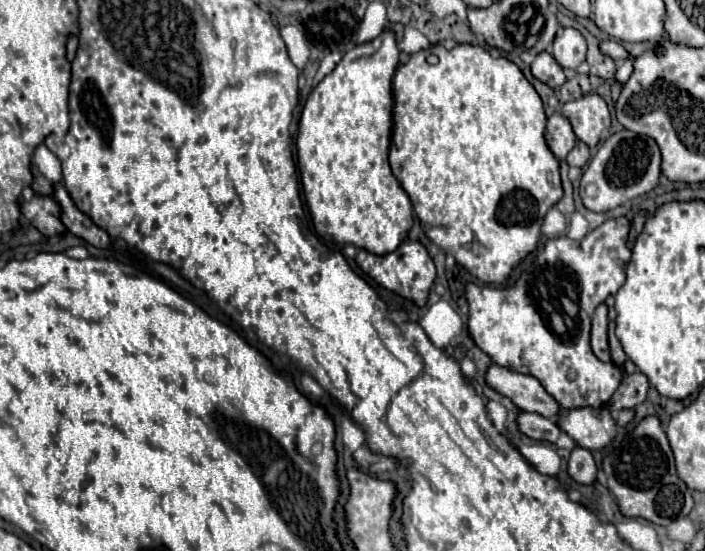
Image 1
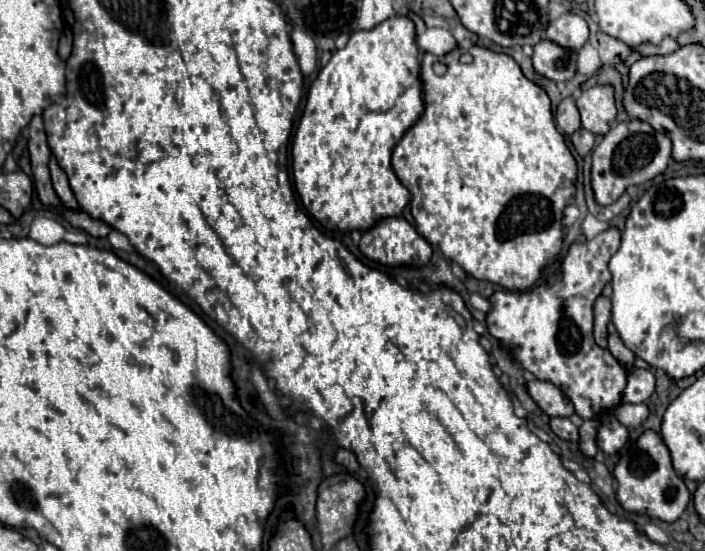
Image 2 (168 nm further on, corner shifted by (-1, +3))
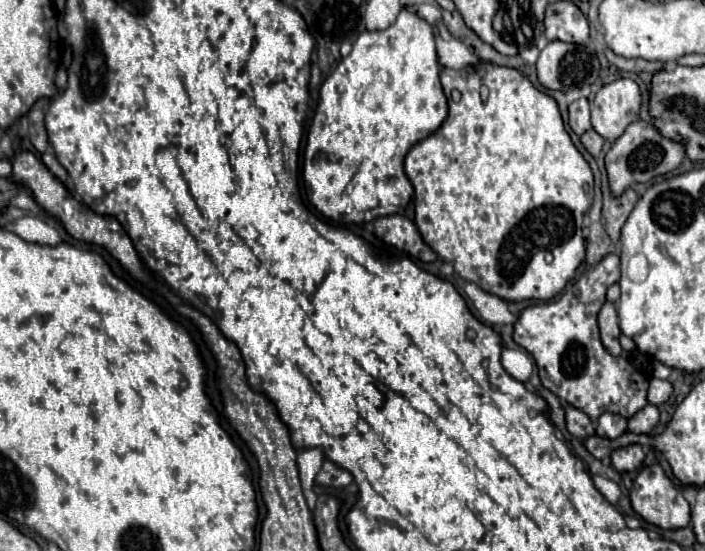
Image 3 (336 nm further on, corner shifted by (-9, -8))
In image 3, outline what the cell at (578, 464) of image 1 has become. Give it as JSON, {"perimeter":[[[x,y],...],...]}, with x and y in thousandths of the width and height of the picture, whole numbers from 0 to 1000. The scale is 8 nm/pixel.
{"perimeter":[[[855,750],[847,764],[844,775],[844,789],[858,793],[858,797],[875,797],[887,786],[889,779],[889,764],[881,753],[870,753],[870,750]]]}

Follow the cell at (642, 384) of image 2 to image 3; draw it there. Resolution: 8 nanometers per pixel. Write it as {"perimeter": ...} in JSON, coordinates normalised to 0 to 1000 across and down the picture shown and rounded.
{"perimeter":[[[923,688],[921,691],[921,713],[918,713],[918,728],[923,735],[938,735],[949,724],[952,717],[952,695],[949,691],[938,691],[938,688]]]}

